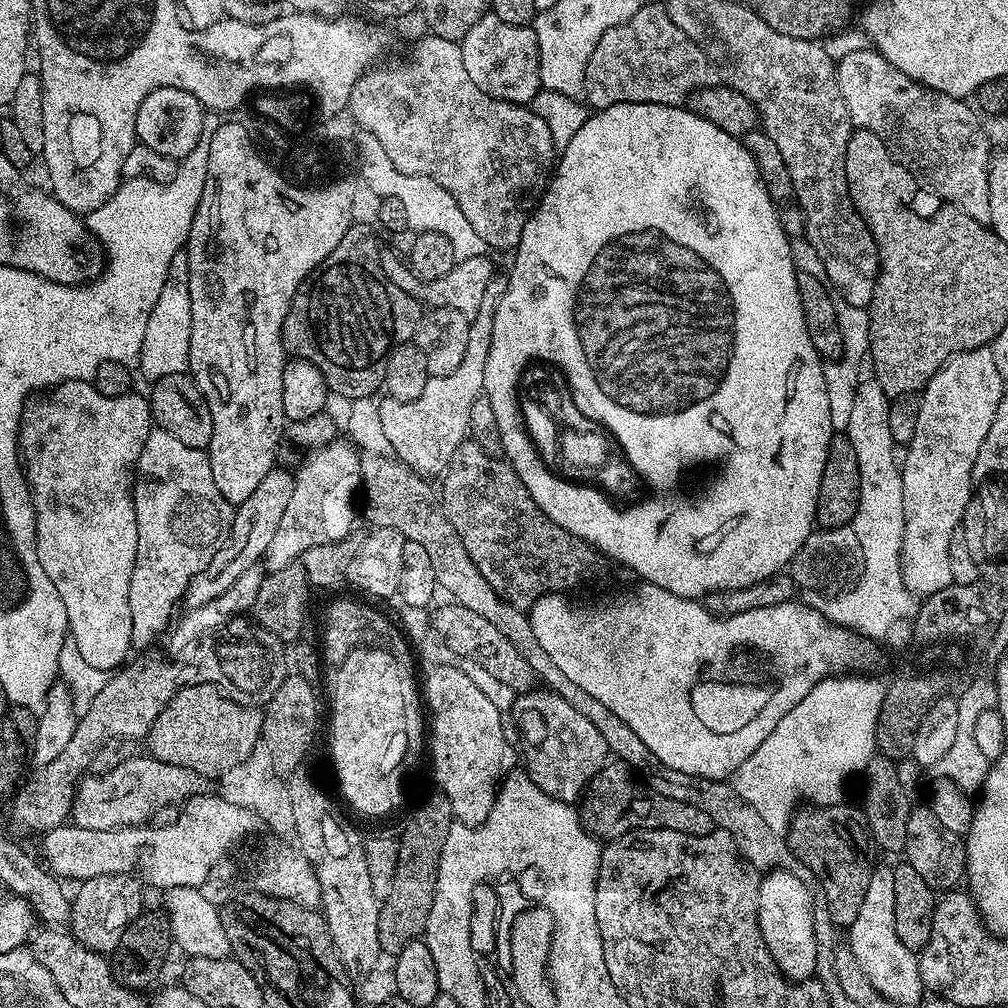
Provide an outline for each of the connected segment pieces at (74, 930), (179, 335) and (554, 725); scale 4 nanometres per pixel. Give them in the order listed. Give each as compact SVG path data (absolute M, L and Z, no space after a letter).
M126 873L103 874L90 878L79 885L80 888L70 900L70 931L72 937L82 946L101 954L115 952L123 931L135 919L144 904L144 892L141 881L135 875Z
M187 251L174 254L170 262L170 270L166 278L166 286L158 293L158 302L154 302L154 310L150 310L150 318L146 322L146 334L142 337L142 354L138 361L138 372L155 382L166 378L166 374L182 374L188 372L190 366L190 274L188 273Z
M549 690L541 691L521 692L510 704L522 764L525 764L523 767L538 790L546 792L550 798L575 805L594 774L601 772L609 763L610 753L606 740L590 722L590 718L574 710L558 694Z

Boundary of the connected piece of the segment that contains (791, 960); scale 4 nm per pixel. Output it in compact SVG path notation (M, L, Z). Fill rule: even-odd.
M772 870L760 881L758 890L758 922L762 938L778 966L778 970L790 982L811 980L816 976L816 939L812 925L814 897L808 893L801 877L787 870Z

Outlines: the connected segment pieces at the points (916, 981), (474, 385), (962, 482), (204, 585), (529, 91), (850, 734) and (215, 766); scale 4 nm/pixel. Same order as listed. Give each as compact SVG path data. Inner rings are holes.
M873 867L872 877L866 886L862 910L858 910L854 922L847 925L846 932L848 932L846 947L852 951L854 958L858 958L858 966L862 966L862 974L866 974L870 986L874 986L874 990L878 990L878 994L882 994L887 1000L892 1000L897 1006L904 1006L904 1004L916 1006L925 999L926 989L922 982L917 953L902 946L902 938L898 938L898 934L894 930L894 874L891 867Z
M494 274L486 285L486 294L478 309L478 314L470 321L470 335L466 341L466 355L462 358L462 366L456 367L450 374L430 376L423 387L422 394L414 402L396 402L389 398L379 401L380 421L382 434L386 434L386 442L391 455L403 465L407 465L413 472L425 478L436 478L443 473L445 466L450 462L454 450L464 443L469 435L470 406L474 398L481 396L486 378L486 358L490 358L490 342L494 334L494 314L498 310L498 302L502 302L502 294L506 294L508 277L504 274Z
M991 347L975 348L952 356L937 370L934 378L919 393L918 427L914 438L902 456L902 506L904 507L904 541L900 559L904 561L904 585L917 597L923 598L938 590L951 588L954 581L950 574L950 538L961 531L966 506L974 495L972 471L978 458L978 446L994 422L998 402L1006 391L1006 381L994 366Z
M273 468L262 483L250 494L246 501L235 507L233 511L231 534L228 543L220 548L218 554L207 564L206 570L200 571L191 579L184 592L183 603L187 609L197 608L218 598L234 584L239 575L255 567L264 557L265 550L270 546L278 525L282 522L283 511L293 494L295 475L286 468Z
M489 14L470 26L470 34L459 41L459 46L466 74L470 74L470 82L474 82L478 90L499 100L525 106L539 94L538 42L531 27L510 26L510 22L502 22L502 18Z
M841 674L828 676L802 702L798 702L774 726L774 731L766 737L766 742L738 766L738 770L731 776L730 783L739 795L758 810L759 815L770 828L781 834L787 833L788 824L798 811L801 802L812 806L834 806L845 803L844 787L851 776L859 777L863 773L872 756L878 752L876 747L876 723L878 714L882 710L882 702L886 691L885 681L868 674Z
M186 684L175 692L170 702L166 702L162 714L158 714L158 718L154 718L154 726L150 726L146 737L146 748L155 760L161 760L170 766L182 766L186 770L194 770L199 776L205 778L211 778L211 776L213 776L213 778L219 778L226 774L232 766L237 766L238 763L242 762L250 755L251 751L254 750L254 746L262 740L263 731L264 713L259 707L243 708L241 704L235 704L234 701L227 700L212 684Z

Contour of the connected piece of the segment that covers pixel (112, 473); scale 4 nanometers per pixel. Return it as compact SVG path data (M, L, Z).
M63 380L61 384L29 399L24 405L24 413L20 419L18 447L20 462L24 465L24 477L28 479L28 488L32 492L32 505L36 511L38 562L42 562L42 570L46 570L50 582L54 582L54 590L58 590L58 598L62 598L62 606L66 606L68 634L77 642L78 651L82 654L84 661L94 666L94 670L104 670L108 673L117 671L129 659L127 658L128 652L133 651L132 623L130 622L130 574L134 574L134 558L138 554L138 522L132 501L134 469L136 460L142 454L142 446L146 446L146 438L154 427L149 397L139 396L138 392L133 390L121 396L107 396L96 389L95 383L86 380Z

